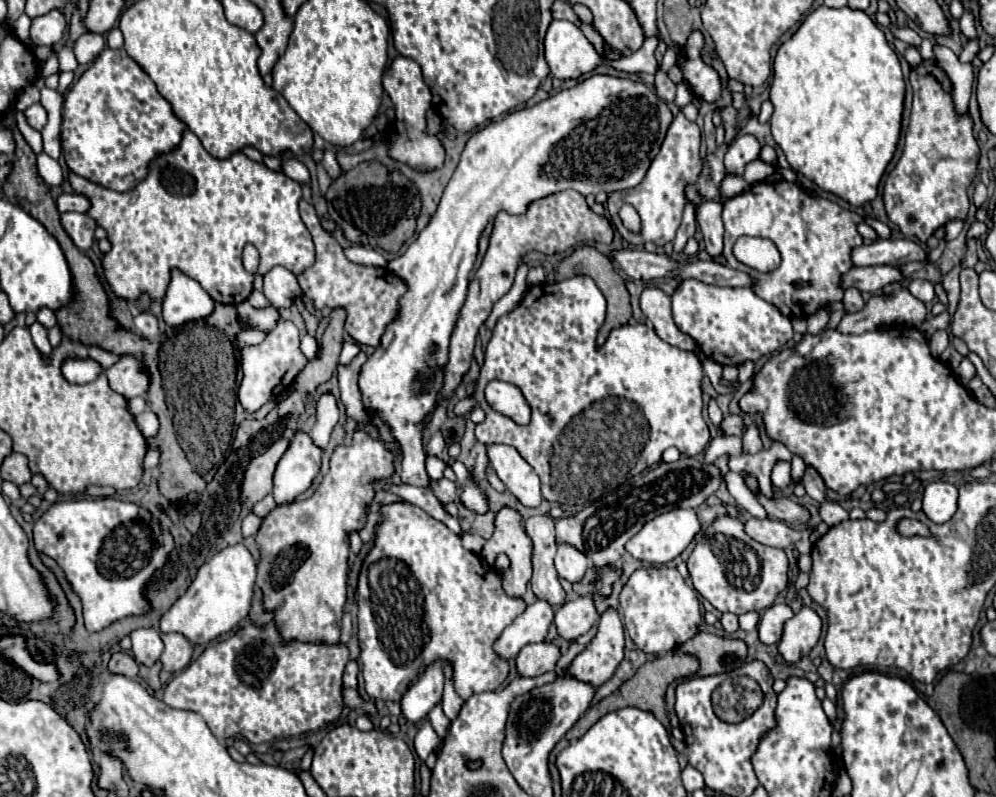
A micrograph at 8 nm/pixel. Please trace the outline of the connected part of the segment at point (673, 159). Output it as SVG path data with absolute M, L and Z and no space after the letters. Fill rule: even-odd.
M679 111L667 131L667 137L661 145L659 155L651 163L647 177L629 191L617 191L609 195L607 207L611 213L611 221L617 227L617 231L623 235L625 241L633 245L641 245L645 241L655 241L659 247L673 241L677 227L681 225L681 215L685 209L685 183L695 183L701 173L701 157L699 157L699 139L701 131L697 123L691 123L685 119L685 115ZM623 203L629 203L635 207L635 211L641 217L641 229L639 233L629 233L629 229L619 219L619 209Z

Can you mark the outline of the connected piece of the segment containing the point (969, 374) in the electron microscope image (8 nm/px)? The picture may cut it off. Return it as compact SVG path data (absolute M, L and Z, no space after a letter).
M965 357L965 359L961 361L961 365L959 365L959 369L955 369L955 375L957 375L957 379L959 379L963 385L967 385L967 383L977 375L977 371L975 371L975 365Z

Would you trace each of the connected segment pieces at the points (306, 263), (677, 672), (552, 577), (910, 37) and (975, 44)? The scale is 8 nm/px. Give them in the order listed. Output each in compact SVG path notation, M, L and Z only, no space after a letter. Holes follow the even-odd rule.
M189 129L183 131L179 147L167 153L159 153L157 159L149 163L147 177L139 181L131 191L119 193L71 171L67 181L75 193L89 199L91 207L87 215L107 231L111 251L107 251L101 259L103 275L111 291L125 301L135 301L143 293L161 301L165 297L165 277L171 275L173 269L179 269L187 277L195 279L211 295L213 301L239 305L253 291L253 275L247 273L241 263L241 253L247 243L257 247L261 255L261 271L283 265L299 275L305 271L305 267L311 267L315 259L311 235L299 217L301 185L283 173L267 169L263 163L247 159L243 153L235 153L223 161L215 159L203 149L201 141ZM133 195L137 195L137 201L135 205L129 205Z
M673 651L673 653L667 653L663 657L655 657L653 661L647 661L637 673L633 679L629 679L627 683L621 685L619 691L611 693L609 697L605 697L601 703L597 703L595 707L591 707L573 727L571 731L567 733L567 739L573 743L577 741L579 737L583 737L591 725L595 725L603 715L611 713L611 711L617 711L617 709L623 709L623 707L637 707L637 709L643 709L643 711L651 711L665 727L669 727L669 717L667 717L667 709L665 709L665 691L667 691L667 685L675 679L681 679L681 677L689 677L689 675L695 675L699 669L699 661L695 655L687 655L683 651Z
M549 515L525 519L525 529L533 539L533 577L531 589L537 599L543 599L551 605L561 605L565 591L559 583L553 557L557 551L555 543L555 523Z
M892 23L889 25L889 29L891 29L891 33L893 33L897 39L901 39L901 41L913 45L913 47L919 47L919 45L921 45L919 35L917 35L913 29L909 29L909 27L897 27L897 25Z
M973 37L973 39L969 39L967 41L967 45L965 45L965 49L963 49L963 53L961 53L961 63L969 63L969 61L973 61L973 57L979 53L979 39L977 37Z

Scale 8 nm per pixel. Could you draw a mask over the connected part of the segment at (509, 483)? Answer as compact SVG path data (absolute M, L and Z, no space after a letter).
M489 445L487 447L489 465L495 469L497 477L505 487L527 507L539 507L543 501L539 489L539 477L533 467L519 455L511 445Z

